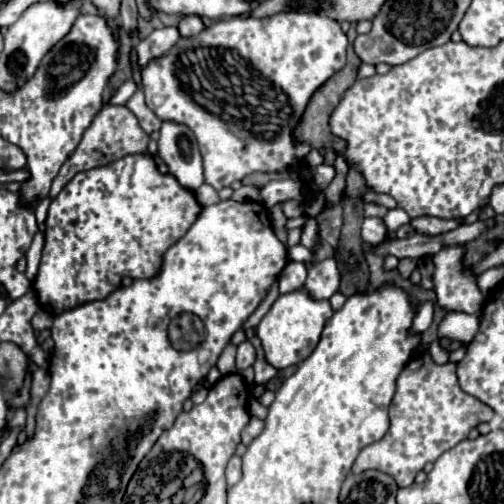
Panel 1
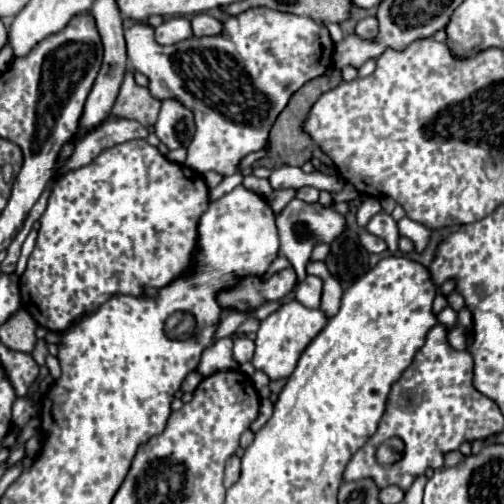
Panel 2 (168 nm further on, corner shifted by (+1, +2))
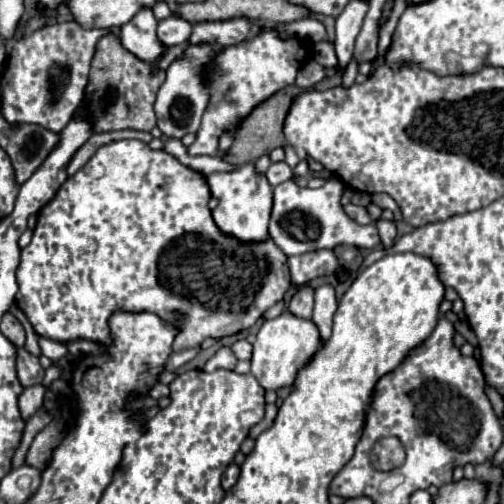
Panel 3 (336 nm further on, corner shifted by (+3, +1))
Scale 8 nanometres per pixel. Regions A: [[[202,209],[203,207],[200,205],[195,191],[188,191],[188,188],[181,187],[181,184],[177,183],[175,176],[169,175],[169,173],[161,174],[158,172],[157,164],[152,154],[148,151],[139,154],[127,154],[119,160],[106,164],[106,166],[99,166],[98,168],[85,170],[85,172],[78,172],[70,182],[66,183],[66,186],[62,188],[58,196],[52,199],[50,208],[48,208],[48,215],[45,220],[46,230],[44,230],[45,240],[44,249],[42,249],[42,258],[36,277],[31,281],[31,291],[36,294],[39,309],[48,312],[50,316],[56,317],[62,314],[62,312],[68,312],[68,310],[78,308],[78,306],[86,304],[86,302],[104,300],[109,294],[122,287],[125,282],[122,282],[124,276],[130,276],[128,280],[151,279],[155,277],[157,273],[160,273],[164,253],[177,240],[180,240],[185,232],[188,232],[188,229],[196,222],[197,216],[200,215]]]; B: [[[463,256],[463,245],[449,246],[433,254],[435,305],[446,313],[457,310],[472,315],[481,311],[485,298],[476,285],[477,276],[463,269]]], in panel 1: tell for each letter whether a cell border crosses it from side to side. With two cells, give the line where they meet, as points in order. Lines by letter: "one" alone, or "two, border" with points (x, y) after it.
A: one
B: one

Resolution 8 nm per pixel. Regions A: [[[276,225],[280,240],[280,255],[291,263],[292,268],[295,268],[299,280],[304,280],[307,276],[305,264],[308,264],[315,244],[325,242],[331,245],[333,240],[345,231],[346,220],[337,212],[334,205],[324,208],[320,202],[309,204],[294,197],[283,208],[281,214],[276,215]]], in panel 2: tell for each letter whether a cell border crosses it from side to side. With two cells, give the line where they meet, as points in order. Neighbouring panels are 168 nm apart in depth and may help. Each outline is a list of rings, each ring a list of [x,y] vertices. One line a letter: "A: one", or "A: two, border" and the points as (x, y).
A: one

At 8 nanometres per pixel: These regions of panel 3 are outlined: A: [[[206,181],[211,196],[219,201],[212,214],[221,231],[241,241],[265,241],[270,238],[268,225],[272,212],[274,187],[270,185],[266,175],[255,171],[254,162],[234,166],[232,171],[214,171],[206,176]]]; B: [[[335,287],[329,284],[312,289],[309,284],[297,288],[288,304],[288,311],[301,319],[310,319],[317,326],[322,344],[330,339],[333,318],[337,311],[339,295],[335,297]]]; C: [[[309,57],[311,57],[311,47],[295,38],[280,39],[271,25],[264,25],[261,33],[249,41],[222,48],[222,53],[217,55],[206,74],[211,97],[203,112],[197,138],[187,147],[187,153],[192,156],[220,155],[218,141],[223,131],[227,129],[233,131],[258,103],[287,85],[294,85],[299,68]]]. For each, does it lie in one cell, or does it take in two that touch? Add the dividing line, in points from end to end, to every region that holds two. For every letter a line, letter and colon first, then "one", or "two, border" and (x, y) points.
A: one
B: two, border (314, 290), (313, 305), (310, 320)
C: one

